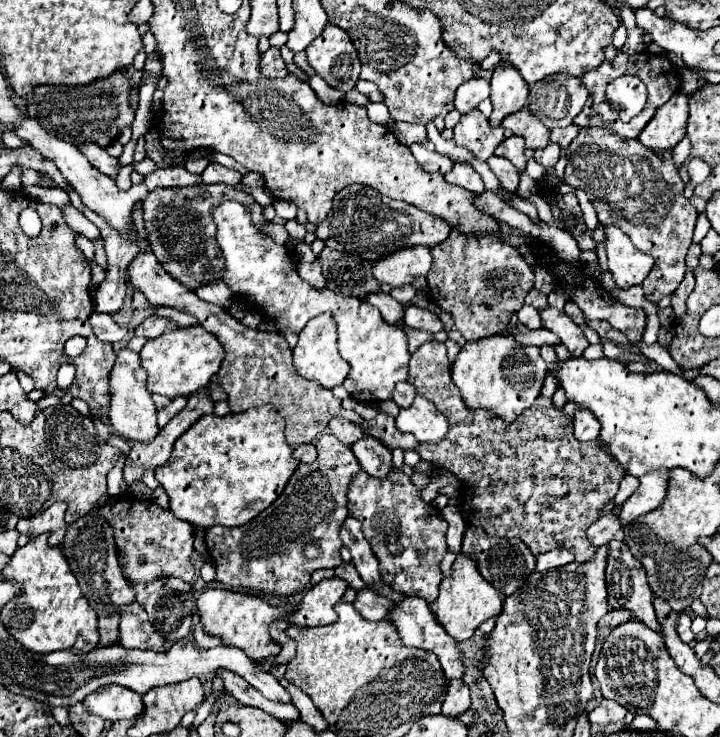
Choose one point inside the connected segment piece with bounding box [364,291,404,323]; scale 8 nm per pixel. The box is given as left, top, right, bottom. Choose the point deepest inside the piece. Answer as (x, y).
(392, 311)

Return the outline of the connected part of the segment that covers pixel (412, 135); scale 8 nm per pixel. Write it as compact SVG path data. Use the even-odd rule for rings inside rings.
M394 123L394 125L392 125L392 133L394 133L394 135L400 139L400 143L404 143L406 147L410 147L413 143L418 143L429 151L435 151L434 144L426 135L425 126L420 123Z

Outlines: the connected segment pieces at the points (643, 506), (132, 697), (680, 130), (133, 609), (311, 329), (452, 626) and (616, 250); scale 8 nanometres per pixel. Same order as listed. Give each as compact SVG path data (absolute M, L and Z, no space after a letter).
M650 471L648 475L642 475L640 487L622 505L620 523L628 525L636 517L660 507L668 491L668 483L670 483L670 471Z
M100 687L92 695L84 699L84 705L92 715L98 715L106 721L118 721L118 719L136 719L144 711L142 697L126 687Z
M682 93L672 95L672 99L656 111L652 123L646 125L638 141L644 143L648 149L656 151L658 155L664 155L664 151L672 151L684 139L686 123L688 99Z
M132 603L122 607L122 623L120 623L120 645L126 649L150 649L150 651L166 651L164 639L154 631L152 623L142 605Z
M324 313L324 315L310 319L298 337L300 337L298 345L294 347L294 367L298 375L302 375L304 379L318 381L326 389L342 385L350 367L348 367L348 361L344 361L336 349L336 323L332 315Z
M458 555L454 561L452 577L444 577L440 585L440 595L434 603L430 603L430 611L434 613L436 621L448 631L448 635L452 635L458 641L466 641L474 635L482 621L500 615L502 597L488 581L482 579L482 575L476 569L476 563L470 557Z
M608 225L606 229L606 255L608 269L620 289L628 289L640 285L648 271L652 271L652 257L638 251L630 237L618 229L616 225Z

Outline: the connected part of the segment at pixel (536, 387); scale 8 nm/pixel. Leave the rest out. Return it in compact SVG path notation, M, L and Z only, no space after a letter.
M492 335L480 341L468 341L452 363L452 381L460 389L470 409L488 409L512 423L524 409L532 407L542 391L548 365L540 357L540 347L516 343L512 335Z

